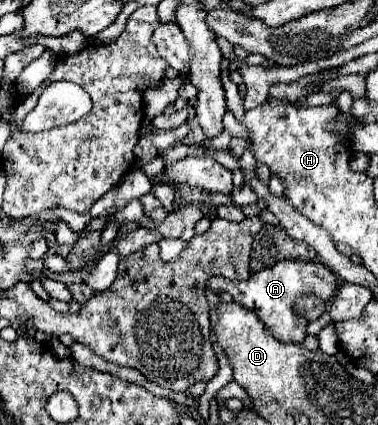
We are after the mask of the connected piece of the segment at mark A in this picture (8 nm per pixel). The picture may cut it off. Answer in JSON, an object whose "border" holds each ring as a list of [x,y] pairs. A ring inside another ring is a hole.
{"border":[[[281,260],[273,264],[271,268],[265,268],[261,272],[251,274],[247,282],[241,280],[227,280],[223,276],[211,276],[207,280],[207,286],[213,288],[213,292],[229,292],[235,302],[241,306],[257,312],[259,320],[265,324],[267,332],[282,342],[303,342],[307,336],[307,318],[295,312],[295,300],[297,296],[319,296],[319,300],[329,300],[337,290],[337,278],[335,274],[317,262],[295,262],[295,260]]]}

